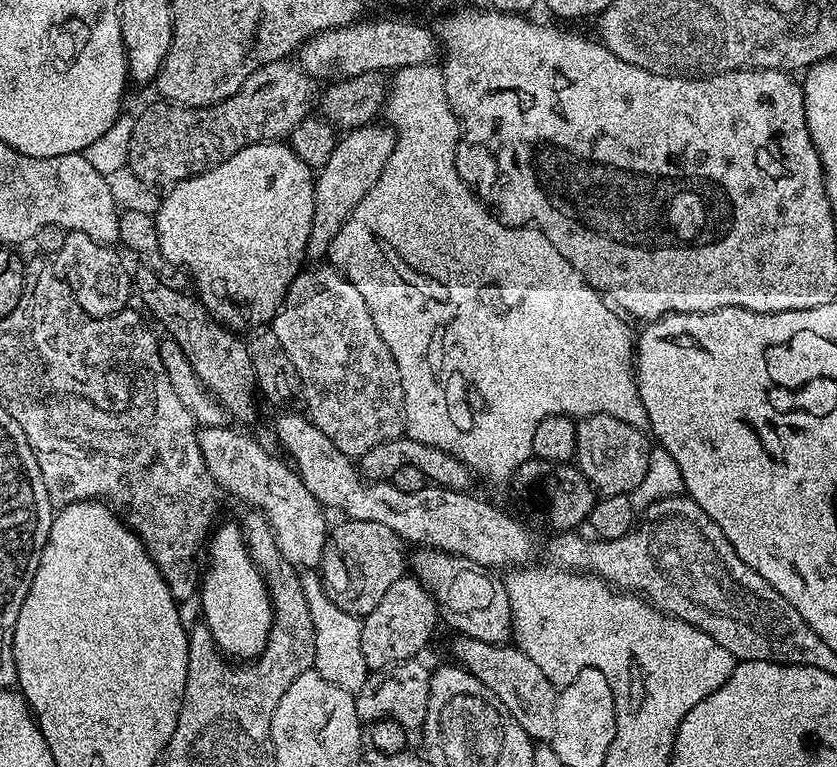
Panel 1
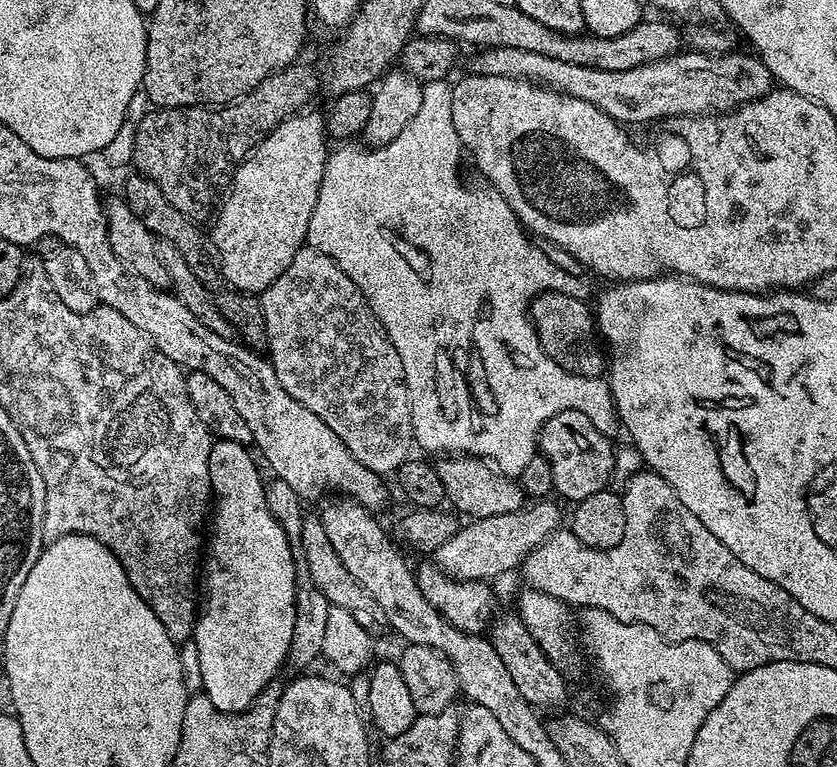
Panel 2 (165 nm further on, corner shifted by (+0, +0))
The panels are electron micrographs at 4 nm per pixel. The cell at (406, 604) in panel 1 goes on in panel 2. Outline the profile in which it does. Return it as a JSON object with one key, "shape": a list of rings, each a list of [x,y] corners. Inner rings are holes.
{"shape":[[[548,498],[532,502],[510,514],[494,514],[490,518],[465,523],[434,553],[435,567],[453,580],[478,580],[492,582],[495,576],[515,573],[524,559],[553,532],[561,527],[560,508]]]}

